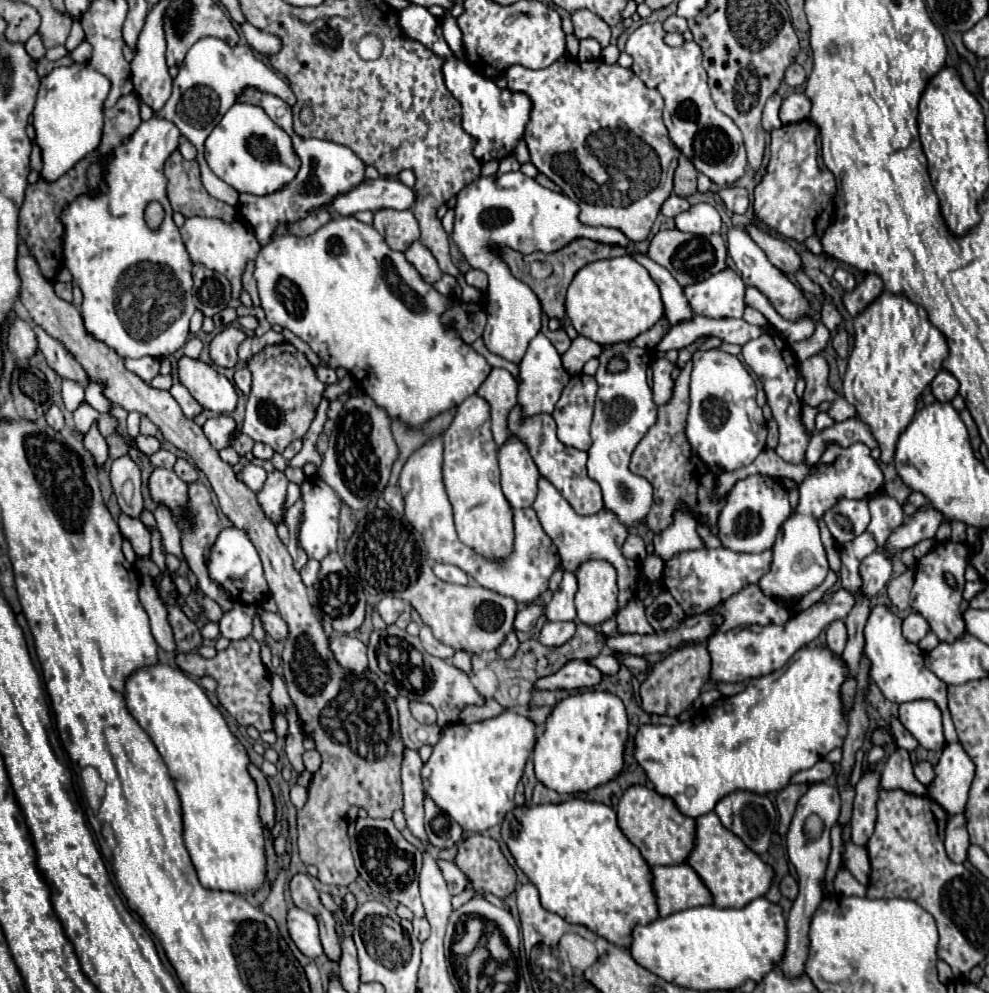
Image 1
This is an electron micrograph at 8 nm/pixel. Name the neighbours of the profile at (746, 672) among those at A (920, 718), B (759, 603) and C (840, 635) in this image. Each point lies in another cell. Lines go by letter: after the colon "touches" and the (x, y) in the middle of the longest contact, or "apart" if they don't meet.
A: apart
B: touches (755, 626)
C: touches (834, 620)

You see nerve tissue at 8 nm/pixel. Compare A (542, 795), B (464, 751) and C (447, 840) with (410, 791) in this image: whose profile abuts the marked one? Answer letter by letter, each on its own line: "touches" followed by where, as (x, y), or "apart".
A: apart
B: touches (421, 781)
C: touches (424, 821)

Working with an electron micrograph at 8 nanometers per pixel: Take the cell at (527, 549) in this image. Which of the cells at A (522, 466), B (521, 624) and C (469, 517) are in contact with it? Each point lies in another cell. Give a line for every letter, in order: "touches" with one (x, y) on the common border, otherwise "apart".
A: touches (521, 508)
B: touches (528, 602)
C: touches (454, 522)

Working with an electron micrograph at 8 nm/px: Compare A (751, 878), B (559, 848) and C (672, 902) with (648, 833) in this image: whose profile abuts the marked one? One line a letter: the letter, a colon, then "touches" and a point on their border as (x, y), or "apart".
A: touches (693, 840)
B: touches (629, 840)
C: touches (668, 864)

